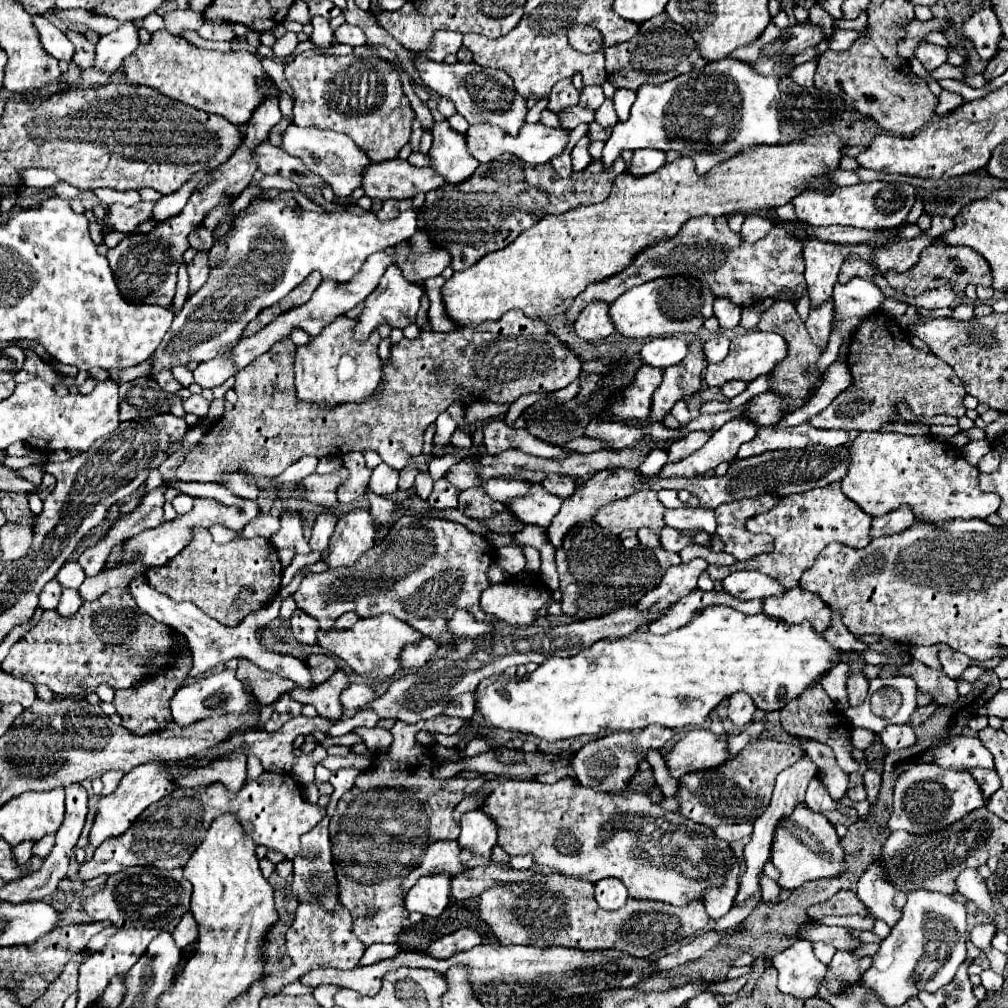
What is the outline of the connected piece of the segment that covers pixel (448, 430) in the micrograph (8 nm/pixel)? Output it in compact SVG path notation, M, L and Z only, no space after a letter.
M447 411L442 412L435 421L436 433L433 443L436 445L447 445L453 432L458 428L456 422Z

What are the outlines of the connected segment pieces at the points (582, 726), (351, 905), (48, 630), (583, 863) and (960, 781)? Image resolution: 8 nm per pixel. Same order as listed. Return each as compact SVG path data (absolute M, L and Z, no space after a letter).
M714 605L702 609L688 625L666 635L652 635L648 629L636 629L632 635L618 641L602 639L574 657L546 659L532 675L522 679L492 675L476 687L474 707L476 715L496 729L526 733L546 741L614 731L642 731L652 723L682 729L688 725L702 725L708 713L736 691L748 693L762 711L778 711L786 701L798 697L804 687L818 681L834 663L838 663L836 649L824 641L822 633L814 633L810 623L788 625L764 613L744 615L732 607Z
M418 743L412 749L406 749L404 755L396 755L390 749L374 755L372 763L374 765L362 771L356 777L354 787L338 801L336 813L330 819L332 857L342 905L352 913L354 935L358 935L358 939L362 939L366 945L398 941L406 921L406 893L402 891L402 881L422 861L422 855L430 843L440 839L456 839L460 835L460 825L454 821L454 809L464 799L464 789L470 783L470 779L462 779L458 775L450 779L434 777L432 773L436 761Z
M110 589L100 595L96 601L84 603L74 615L62 617L58 611L44 611L42 619L10 649L8 657L2 661L2 669L30 683L44 683L56 695L82 697L84 689L78 687L86 683L88 689L96 689L100 683L108 683L114 689L126 689L138 683L144 675L148 675L150 667L158 671L162 663L166 663L166 651L170 651L170 627L158 623L150 615L138 611L134 607L134 599L126 595L126 589Z
M572 777L560 779L560 781L552 783L552 785L540 783L536 779L532 779L532 781L514 781L514 779L508 779L508 781L504 781L504 787L492 787L492 791L488 793L486 801L482 803L482 811L486 811L498 823L498 845L508 855L532 855L536 865L552 867L552 869L558 871L558 875L570 877L570 879L584 879L584 881L590 881L590 883L598 883L600 879L608 879L608 877L620 879L626 885L630 897L634 897L634 899L654 899L654 901L672 903L672 905L688 903L690 899L704 899L704 891L706 891L708 885L720 885L722 883L724 873L730 867L730 859L732 859L730 845L726 841L718 839L710 827L702 827L702 825L698 825L698 823L682 817L680 813L664 811L660 805L652 803L650 797L644 791L636 791L636 789L624 789L620 793L604 793L604 791L596 791L594 787L586 787L586 785L578 783Z
M934 763L930 765L916 765L908 771L904 771L894 789L894 811L888 821L888 829L894 831L906 831L912 835L926 835L940 829L946 829L948 825L956 823L958 819L964 819L974 809L986 805L986 799L982 795L982 789L966 771L952 771L942 769Z

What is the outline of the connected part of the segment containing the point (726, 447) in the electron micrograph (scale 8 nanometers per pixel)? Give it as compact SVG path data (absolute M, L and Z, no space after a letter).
M734 418L728 423L724 423L724 427L720 427L710 441L696 453L688 455L686 461L678 461L678 463L668 463L664 465L664 469L656 475L642 475L644 481L652 481L652 479L668 479L668 477L698 477L698 475L706 475L708 471L714 471L714 467L720 461L732 461L736 459L736 451L742 443L754 439L758 425L754 425L752 421L744 418Z

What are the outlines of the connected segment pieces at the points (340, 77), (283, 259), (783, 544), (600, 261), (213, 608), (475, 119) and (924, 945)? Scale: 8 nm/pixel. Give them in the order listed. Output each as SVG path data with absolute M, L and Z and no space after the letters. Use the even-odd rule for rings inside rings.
M314 51L300 53L292 63L286 65L286 81L294 91L292 121L300 127L318 127L318 129L334 129L349 135L358 143L358 147L372 159L384 161L398 157L400 149L410 141L410 127L414 119L414 111L402 91L398 73L394 65L378 59L378 57L358 57L356 55L316 55Z
M260 191L252 201L256 203L254 211L232 223L226 257L210 271L204 287L186 299L162 343L150 355L152 367L148 379L154 379L158 371L174 365L210 361L228 351L240 341L246 323L262 309L284 299L310 271L318 269L324 277L346 283L360 273L372 253L384 251L388 245L398 245L416 233L414 209L402 211L396 219L380 221L374 213L292 211L298 203L290 191L280 193L272 201L262 201Z
M830 483L822 489L810 489L806 493L794 493L784 495L770 511L760 513L746 521L746 529L750 533L766 533L774 537L774 549L770 553L760 553L758 557L752 557L742 563L734 563L730 567L726 565L708 565L708 575L712 581L724 579L730 571L738 569L756 569L762 571L780 583L786 583L786 587L796 587L802 573L814 563L814 559L820 555L820 551L838 541L852 547L866 547L870 539L870 527L874 517L866 515L854 501L846 499L840 491L840 483Z
M834 135L804 139L786 145L754 145L728 163L722 163L722 167L714 167L710 175L698 175L694 171L694 163L690 163L690 159L686 157L674 163L666 163L656 173L644 177L622 173L614 179L612 191L604 201L580 205L560 215L546 215L540 223L522 231L518 239L508 247L482 257L478 263L464 271L456 271L442 287L442 303L446 307L446 315L458 327L478 327L484 321L498 321L506 311L512 309L522 311L526 317L540 319L562 315L572 307L576 295L580 295L588 283L608 279L610 275L622 271L632 263L634 255L642 251L642 247L676 235L676 231L692 217L756 213L766 207L780 207L790 203L796 197L798 189L830 189L832 183L828 181L828 173L836 169L842 159L842 145L844 143Z
M196 529L192 543L184 547L170 563L146 569L146 579L156 591L172 597L176 603L192 601L208 617L214 617L224 625L238 625L246 617L246 613L256 611L268 601L272 601L280 589L280 577L282 577L282 565L278 561L276 549L270 547L268 539L264 537L238 539L230 541L228 545L216 547L206 529ZM242 587L254 589L256 595L248 601L246 607L236 611L232 603Z
M414 57L414 65L420 71L422 81L430 89L434 89L436 93L440 93L440 95L448 97L450 101L454 101L458 113L464 115L470 125L486 123L486 119L480 111L480 109L486 109L488 121L492 125L498 125L502 131L506 131L512 137L518 135L520 127L526 121L526 113L528 113L526 99L522 95L518 95L518 91L514 89L512 79L504 71L482 67L478 63L462 63L462 61L458 61L454 65L434 63L434 61L428 61L428 59L422 59L422 57Z
M910 889L906 891L906 899L908 901L902 909L902 919L892 927L890 935L882 941L878 953L874 955L872 967L862 975L862 983L874 989L888 1007L902 1005L906 999L916 997L922 989L936 991L938 987L944 987L966 961L966 941L970 935L966 927L966 905L958 903L954 895L928 889Z

